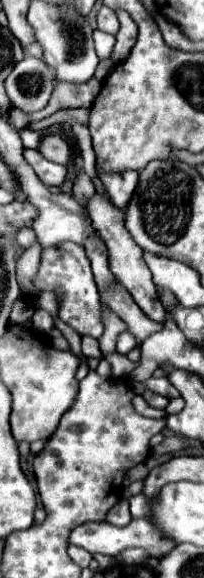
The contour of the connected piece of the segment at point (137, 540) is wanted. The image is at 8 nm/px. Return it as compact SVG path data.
M133 518L127 526L123 528L117 528L117 526L111 526L107 522L87 522L87 524L81 524L77 526L73 532L71 532L71 538L69 538L71 544L77 544L81 548L85 548L87 552L95 554L105 554L105 556L117 556L121 554L123 550L127 548L143 548L149 556L155 556L155 558L161 558L165 554L169 554L169 550L175 548L175 542L161 536L159 530L155 530L153 522L149 522L149 518Z

